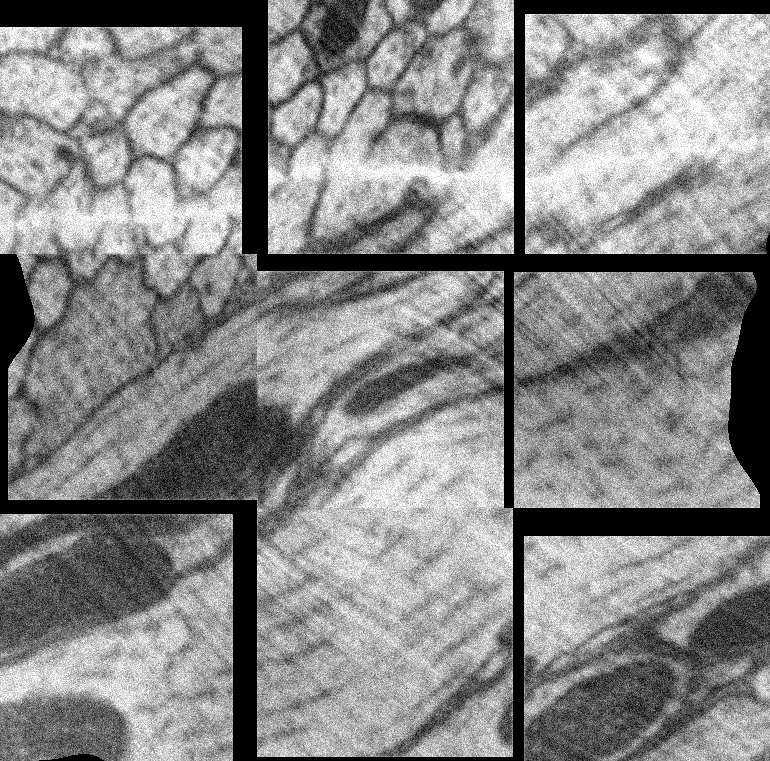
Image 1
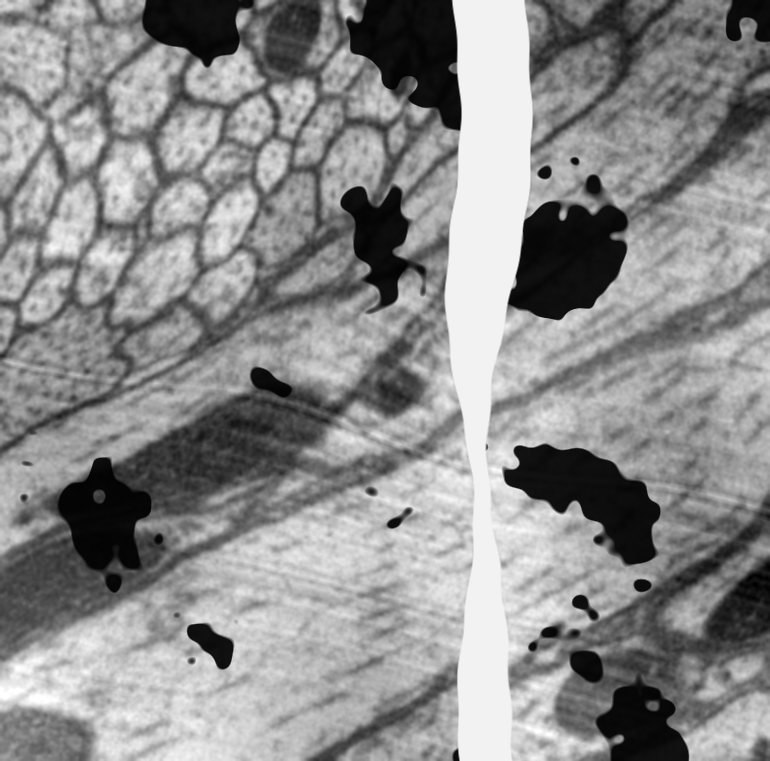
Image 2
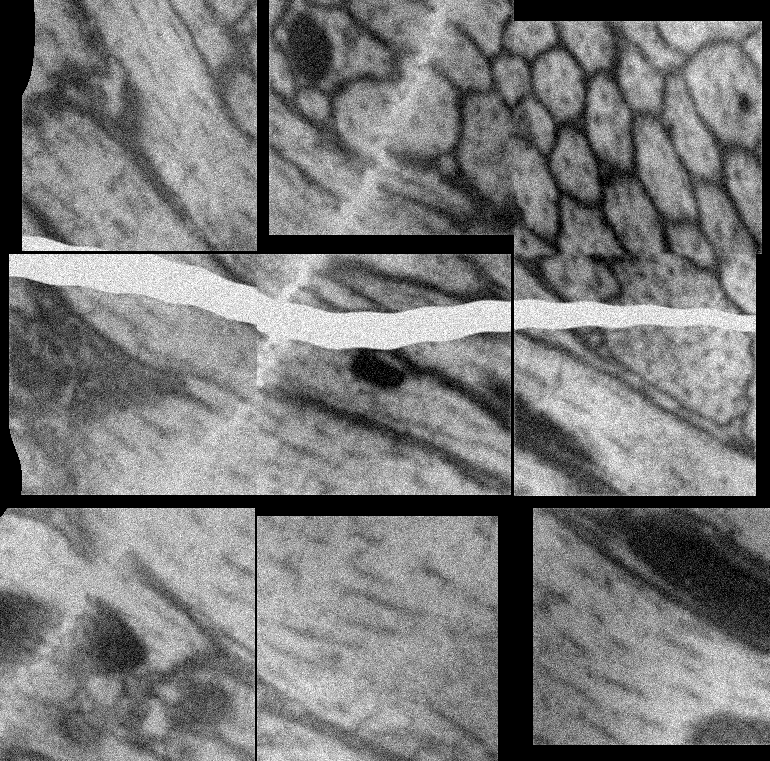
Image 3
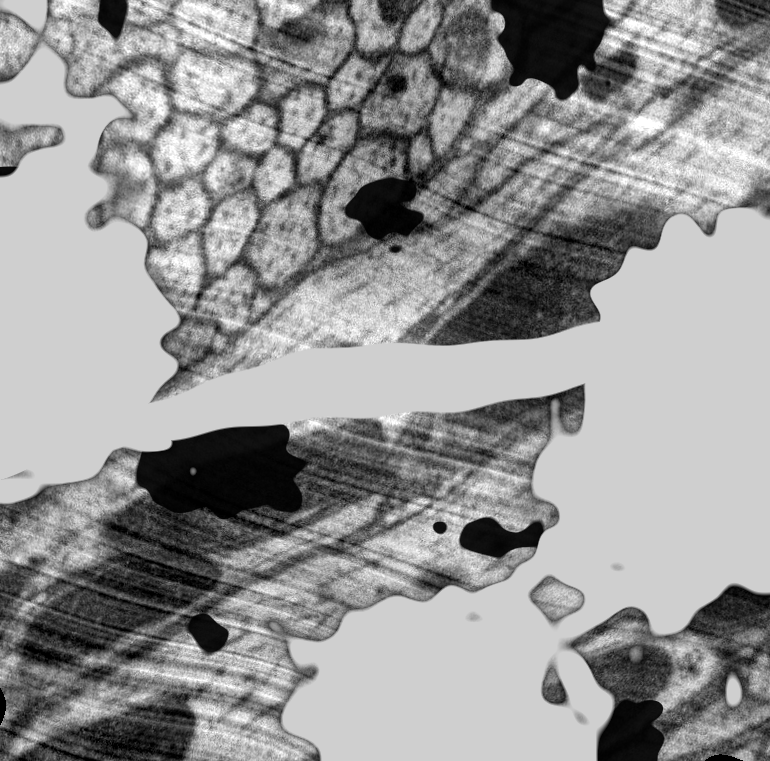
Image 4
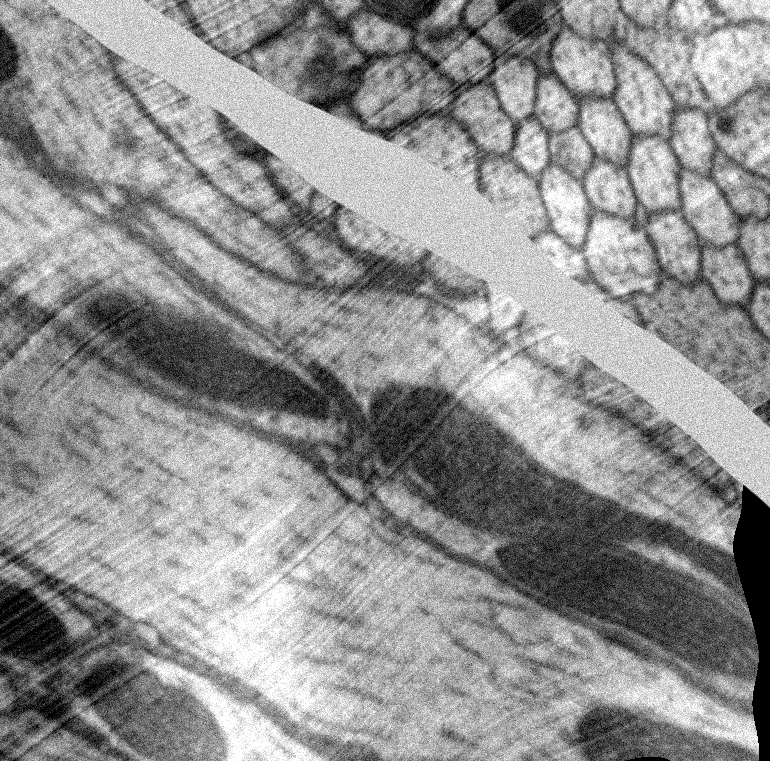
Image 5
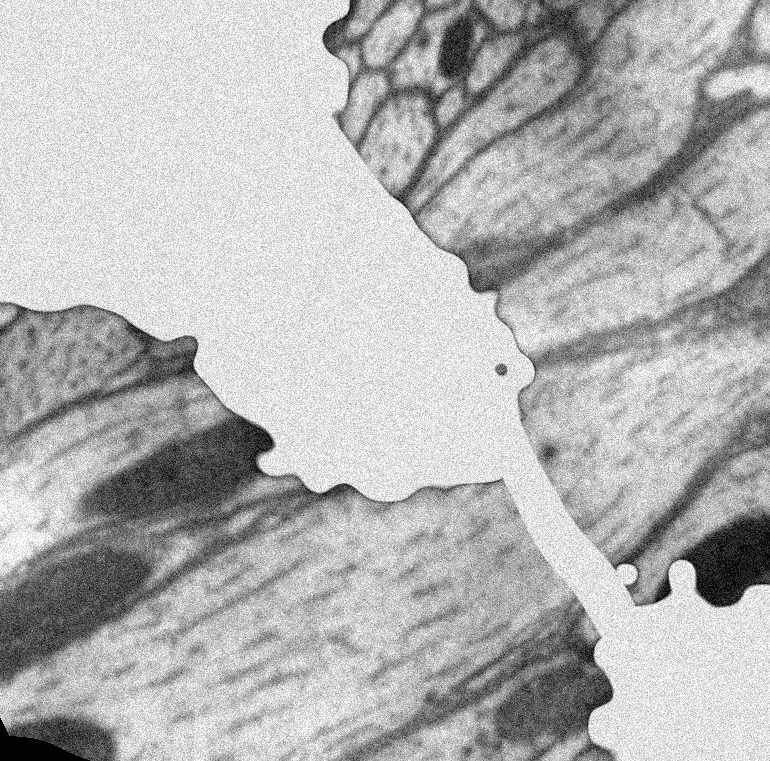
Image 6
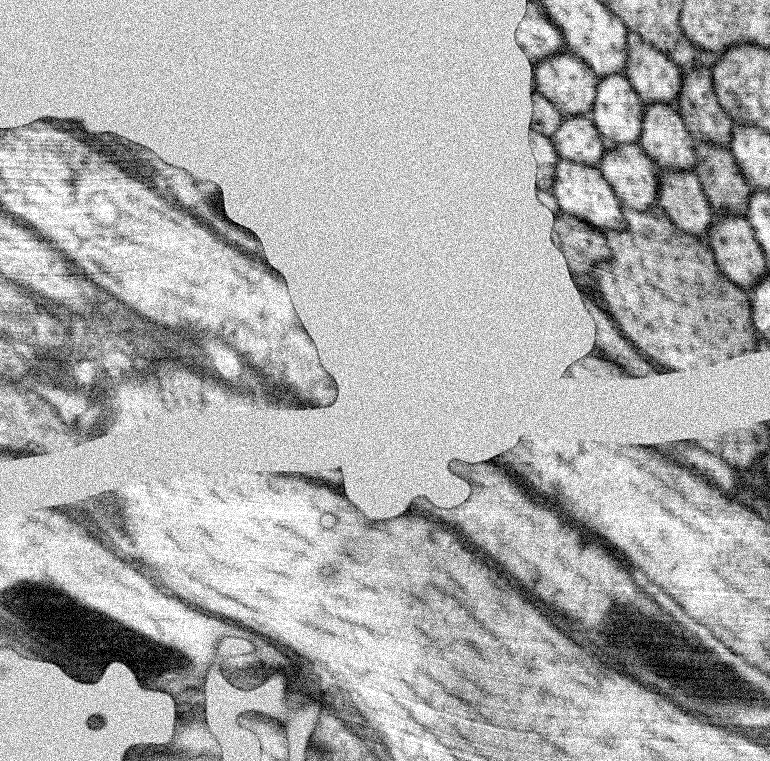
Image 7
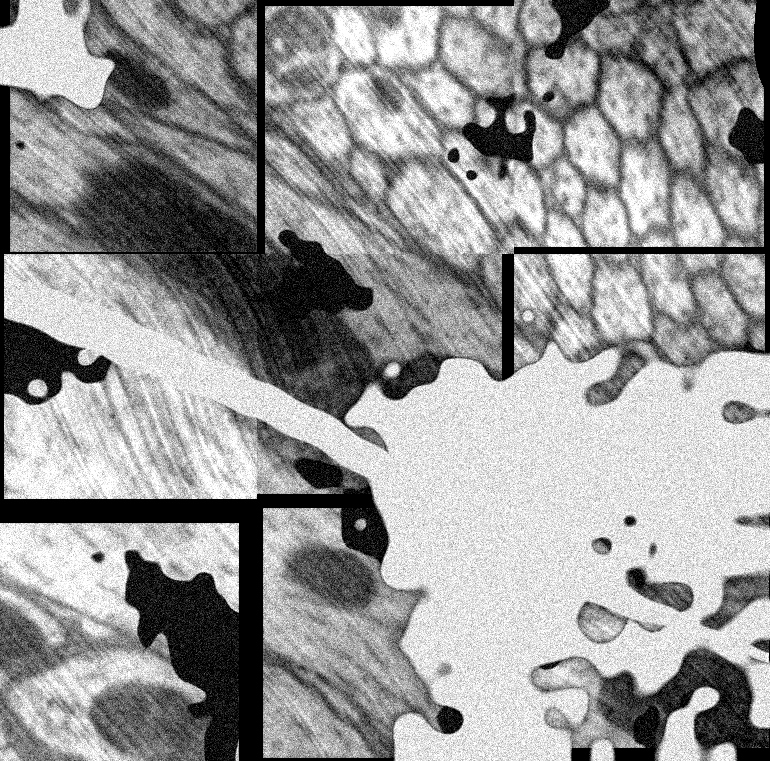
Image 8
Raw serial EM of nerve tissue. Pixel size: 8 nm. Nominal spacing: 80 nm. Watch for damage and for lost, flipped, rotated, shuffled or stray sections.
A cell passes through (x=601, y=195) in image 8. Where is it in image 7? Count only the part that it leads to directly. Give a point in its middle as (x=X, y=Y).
(x=579, y=142)

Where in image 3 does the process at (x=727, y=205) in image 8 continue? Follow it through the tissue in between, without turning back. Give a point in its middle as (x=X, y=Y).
(x=692, y=139)

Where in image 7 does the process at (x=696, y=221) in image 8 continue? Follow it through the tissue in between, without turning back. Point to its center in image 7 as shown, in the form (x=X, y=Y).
(x=665, y=138)

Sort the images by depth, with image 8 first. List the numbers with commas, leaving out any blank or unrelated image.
8, 4, 5, 1, 2, 6, 3, 7

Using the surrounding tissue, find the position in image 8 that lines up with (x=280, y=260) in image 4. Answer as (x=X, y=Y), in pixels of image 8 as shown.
(x=523, y=296)

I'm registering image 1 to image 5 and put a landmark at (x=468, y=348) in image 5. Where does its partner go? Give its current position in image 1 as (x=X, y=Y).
(x=230, y=343)

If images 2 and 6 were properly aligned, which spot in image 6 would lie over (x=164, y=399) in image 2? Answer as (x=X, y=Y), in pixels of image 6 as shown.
(x=171, y=400)

